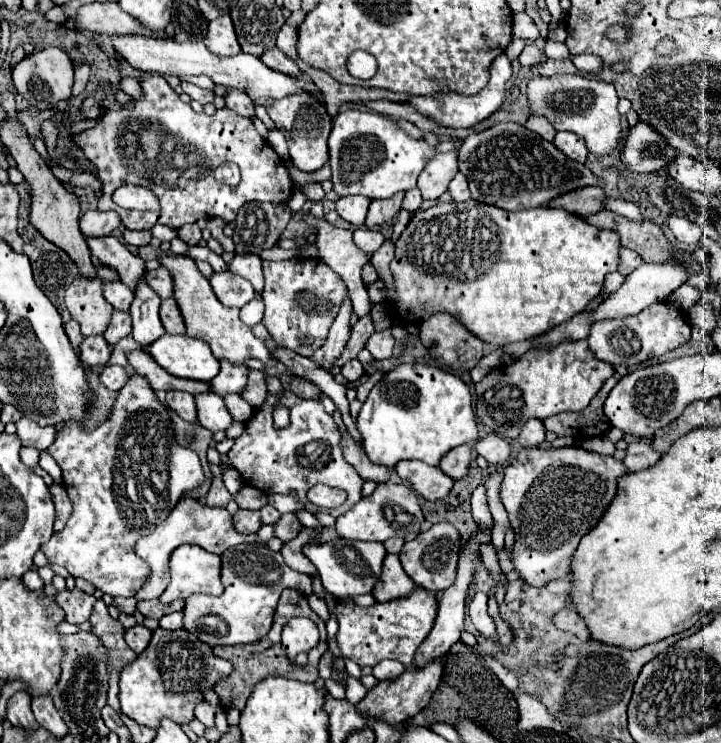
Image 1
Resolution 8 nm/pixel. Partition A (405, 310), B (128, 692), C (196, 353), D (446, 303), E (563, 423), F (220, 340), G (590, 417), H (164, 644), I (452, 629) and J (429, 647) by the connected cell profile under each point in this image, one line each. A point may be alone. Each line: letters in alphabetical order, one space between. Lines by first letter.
A D
B H
C
E G
F
I J

